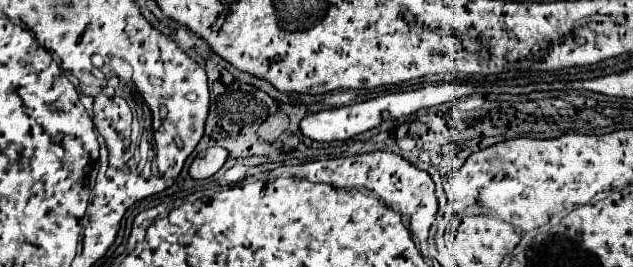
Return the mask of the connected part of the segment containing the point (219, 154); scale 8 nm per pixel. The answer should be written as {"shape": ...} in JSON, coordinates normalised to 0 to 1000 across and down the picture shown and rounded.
{"shape":[[[332,551],[319,573],[313,573],[300,618],[300,663],[303,670],[329,670],[335,663],[357,603],[360,566],[351,551]]]}

